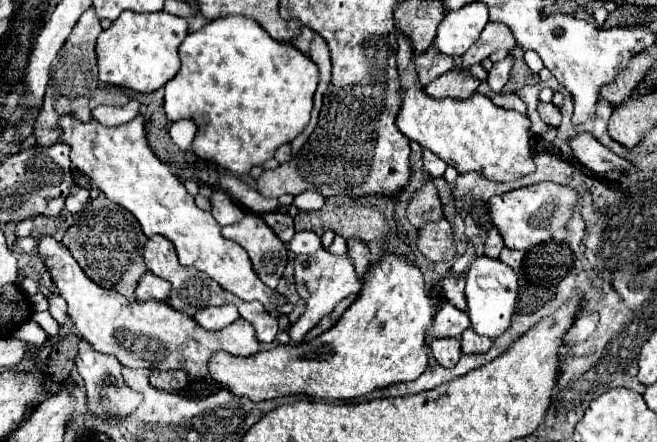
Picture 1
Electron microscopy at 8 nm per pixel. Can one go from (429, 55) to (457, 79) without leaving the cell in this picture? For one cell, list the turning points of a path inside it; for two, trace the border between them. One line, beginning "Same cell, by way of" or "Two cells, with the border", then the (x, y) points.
Two cells, with the border (423, 87), (427, 86), (430, 82), (433, 82), (436, 78), (442, 76), (442, 74), (452, 71), (455, 67)

